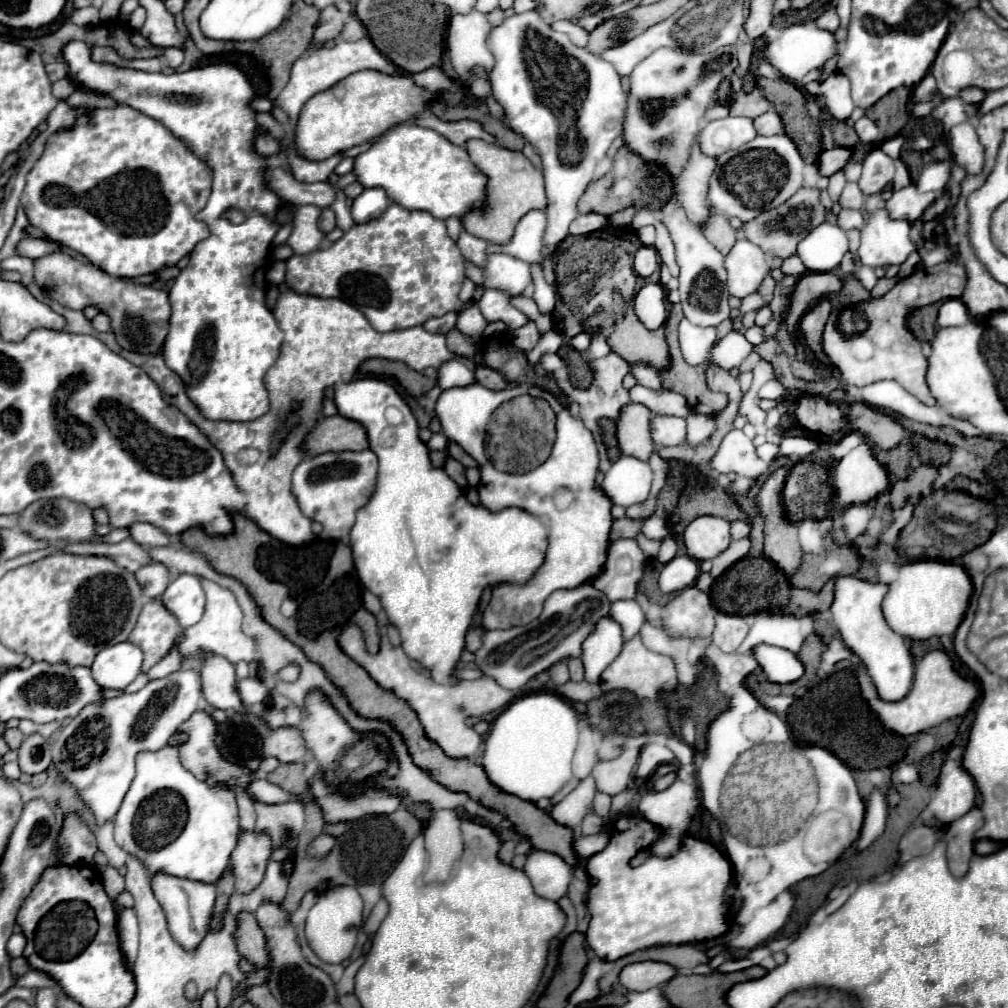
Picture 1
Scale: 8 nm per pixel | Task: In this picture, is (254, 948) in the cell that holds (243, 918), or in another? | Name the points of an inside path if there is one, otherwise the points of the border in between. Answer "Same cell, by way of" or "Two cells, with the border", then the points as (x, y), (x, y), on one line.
Same cell, by way of (246, 933)

